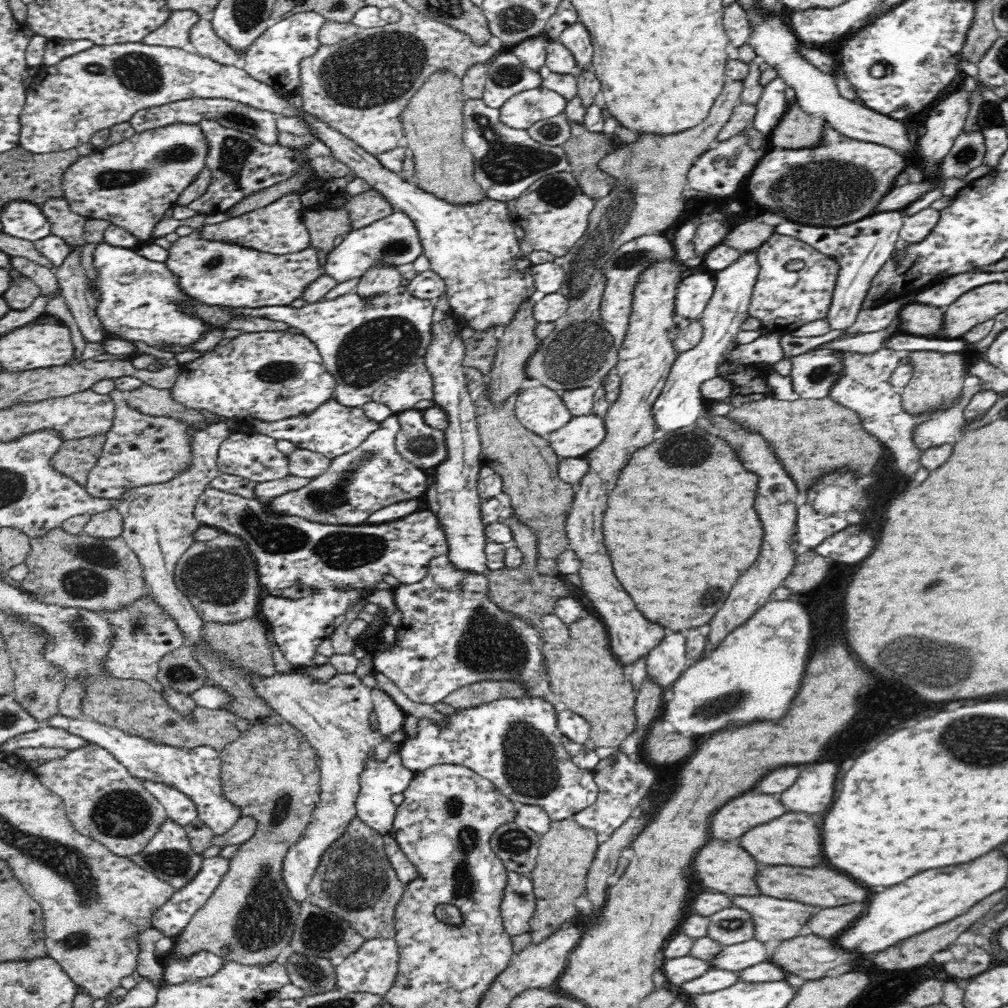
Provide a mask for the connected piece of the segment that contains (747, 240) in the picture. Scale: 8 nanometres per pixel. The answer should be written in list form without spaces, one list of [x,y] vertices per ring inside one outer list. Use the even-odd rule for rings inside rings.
[[[752,217],[739,225],[732,226],[722,243],[742,252],[754,251],[760,248],[772,234],[774,234],[772,225],[762,222],[759,217]]]

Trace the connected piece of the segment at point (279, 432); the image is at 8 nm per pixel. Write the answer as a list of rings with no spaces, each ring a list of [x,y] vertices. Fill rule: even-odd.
[[[332,398],[322,404],[314,413],[284,418],[284,420],[276,420],[276,422],[252,420],[245,427],[276,440],[288,440],[297,448],[319,452],[332,460],[336,456],[358,448],[368,438],[368,435],[380,428],[380,423],[366,417],[361,407],[346,407]]]

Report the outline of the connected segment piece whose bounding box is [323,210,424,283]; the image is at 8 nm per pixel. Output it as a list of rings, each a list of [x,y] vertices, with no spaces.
[[[396,210],[390,216],[376,220],[364,228],[350,230],[346,238],[327,254],[323,270],[325,274],[335,278],[339,283],[361,278],[361,276],[372,266],[402,266],[416,262],[418,256],[423,254],[424,247],[420,235],[416,230],[413,220],[405,213]]]

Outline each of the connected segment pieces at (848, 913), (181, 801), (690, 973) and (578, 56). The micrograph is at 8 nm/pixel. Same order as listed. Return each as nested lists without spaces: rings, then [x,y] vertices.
[[[846,904],[836,908],[824,908],[812,916],[808,928],[816,936],[838,936],[842,930],[846,930],[854,920],[858,920],[864,914],[866,904]]]
[[[147,780],[142,781],[142,785],[160,801],[166,809],[167,818],[172,820],[172,823],[178,824],[178,827],[186,827],[197,819],[198,811],[194,801],[177,788]]]
[[[692,956],[661,960],[659,966],[667,980],[678,986],[702,976],[712,967],[708,961],[699,960]]]
[[[581,21],[568,26],[560,34],[560,40],[573,54],[579,71],[586,72],[586,70],[592,70],[592,54],[594,54],[594,50],[591,43],[591,34]]]

